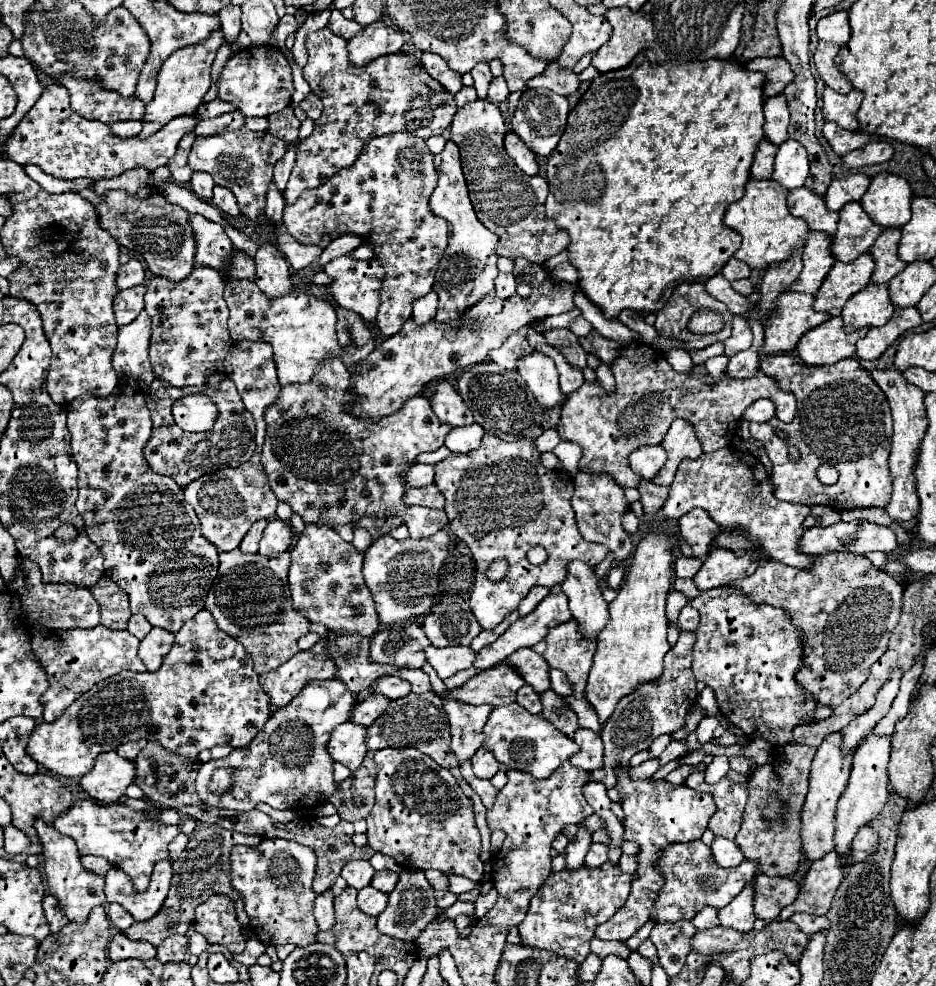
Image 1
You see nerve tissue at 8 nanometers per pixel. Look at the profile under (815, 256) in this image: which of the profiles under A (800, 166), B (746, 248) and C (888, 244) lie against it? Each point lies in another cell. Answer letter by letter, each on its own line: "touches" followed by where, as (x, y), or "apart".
A: apart
B: touches (805, 239)
C: apart

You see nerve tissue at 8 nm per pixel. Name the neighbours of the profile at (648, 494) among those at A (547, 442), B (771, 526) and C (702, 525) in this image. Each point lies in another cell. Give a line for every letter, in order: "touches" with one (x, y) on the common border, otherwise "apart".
A: apart
B: touches (666, 498)
C: apart

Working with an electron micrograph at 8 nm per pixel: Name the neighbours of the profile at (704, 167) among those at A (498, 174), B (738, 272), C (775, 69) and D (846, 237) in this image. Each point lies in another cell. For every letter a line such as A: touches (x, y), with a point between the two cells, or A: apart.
A: touches (553, 219)
B: touches (725, 263)
C: touches (762, 75)
D: apart

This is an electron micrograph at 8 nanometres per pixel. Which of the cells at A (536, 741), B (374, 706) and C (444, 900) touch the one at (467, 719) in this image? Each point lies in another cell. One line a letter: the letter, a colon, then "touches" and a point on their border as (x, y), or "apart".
A: touches (484, 726)
B: apart
C: apart

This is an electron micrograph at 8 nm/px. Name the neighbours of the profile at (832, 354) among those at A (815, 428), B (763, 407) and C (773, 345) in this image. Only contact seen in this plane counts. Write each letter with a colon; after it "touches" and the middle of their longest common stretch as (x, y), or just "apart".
A: touches (819, 365)
B: apart
C: touches (808, 330)

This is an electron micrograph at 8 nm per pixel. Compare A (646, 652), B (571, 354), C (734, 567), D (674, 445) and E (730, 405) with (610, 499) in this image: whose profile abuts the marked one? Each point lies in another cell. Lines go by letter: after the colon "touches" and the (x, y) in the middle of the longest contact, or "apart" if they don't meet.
A: touches (630, 556)
B: apart
C: apart
D: apart
E: touches (604, 471)

